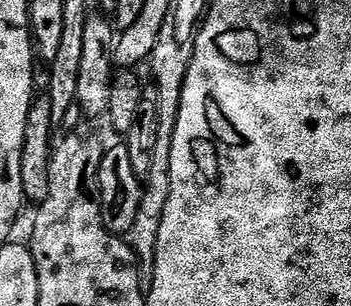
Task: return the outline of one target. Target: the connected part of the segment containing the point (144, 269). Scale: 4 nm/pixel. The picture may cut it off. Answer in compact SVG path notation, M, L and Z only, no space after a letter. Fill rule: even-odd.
M158 39L150 56L150 64L154 70L166 70L171 67L166 81L160 85L158 93L158 107L156 106L156 113L158 116L158 123L161 129L158 133L157 148L152 154L152 165L149 173L149 181L152 186L148 185L145 188L142 196L141 209L137 213L137 225L132 232L133 240L132 246L136 255L139 256L139 277L140 285L144 289L148 289L152 285L152 277L155 269L155 237L158 233L159 222L162 219L164 205L167 204L168 193L171 189L170 177L170 151L171 137L173 135L172 128L175 121L178 119L178 103L181 99L182 83L186 78L186 69L190 64L190 59L193 55L194 43L178 43L178 39L174 39L174 43L166 43L166 39Z

